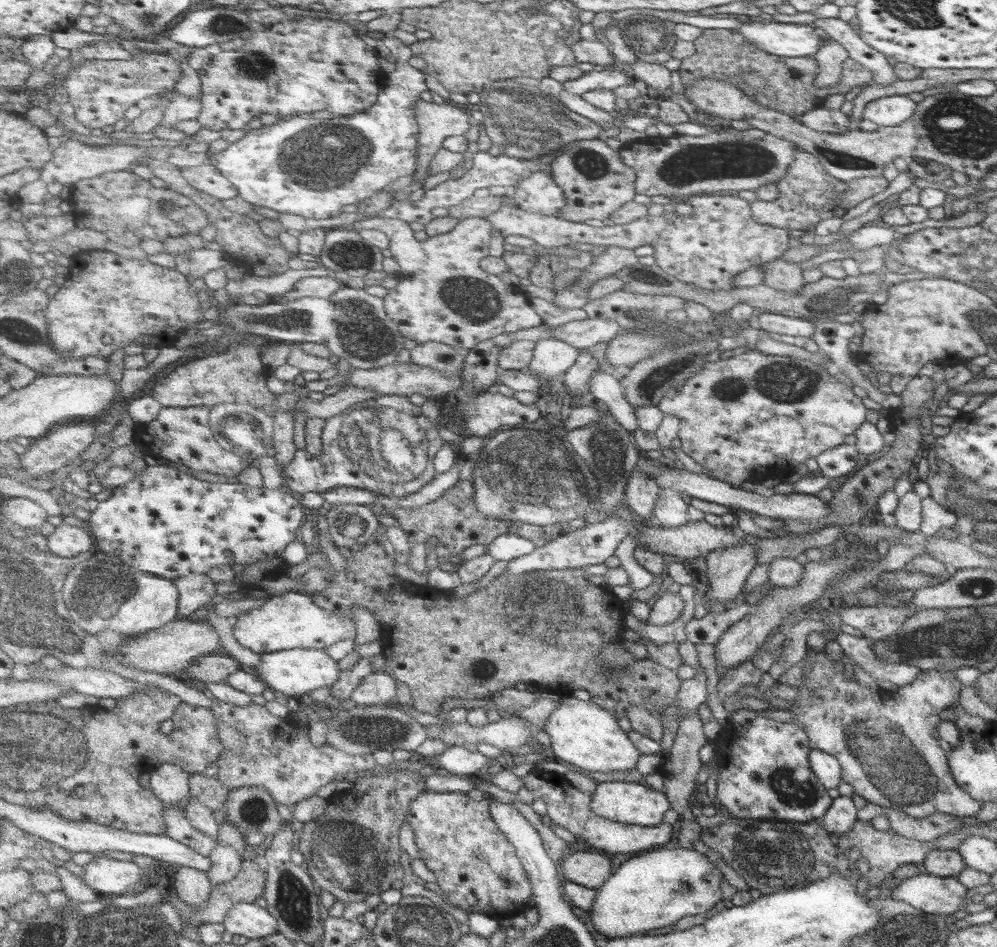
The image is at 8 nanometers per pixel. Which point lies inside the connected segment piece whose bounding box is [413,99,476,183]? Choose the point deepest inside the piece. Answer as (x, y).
(438, 122)

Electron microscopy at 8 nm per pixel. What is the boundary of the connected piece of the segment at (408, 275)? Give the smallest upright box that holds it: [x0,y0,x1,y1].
[354,218,546,351]

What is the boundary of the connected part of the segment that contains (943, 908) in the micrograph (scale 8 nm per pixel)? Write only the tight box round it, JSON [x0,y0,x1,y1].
[887,873,967,916]

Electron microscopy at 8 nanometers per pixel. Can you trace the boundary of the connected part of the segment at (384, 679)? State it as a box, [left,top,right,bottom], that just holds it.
[352,672,400,706]

